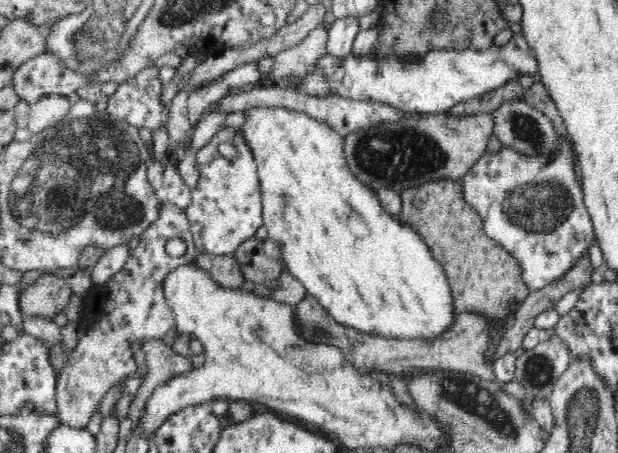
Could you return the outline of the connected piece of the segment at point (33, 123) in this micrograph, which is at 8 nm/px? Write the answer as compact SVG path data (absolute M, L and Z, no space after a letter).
M57 94L43 96L39 101L35 102L35 105L31 105L31 115L29 115L31 133L36 134L53 127L66 117L69 107L66 96Z

